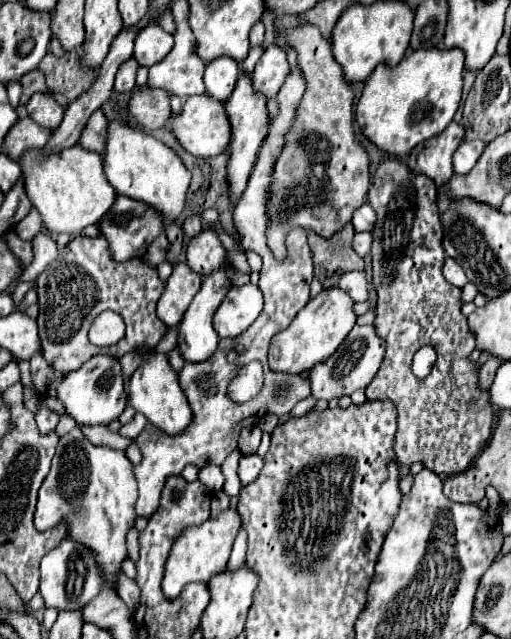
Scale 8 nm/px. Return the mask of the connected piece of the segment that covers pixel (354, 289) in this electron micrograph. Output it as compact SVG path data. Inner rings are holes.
M345 272L337 286L341 290L345 290L355 302L365 302L367 300L367 280L365 280L365 272Z

